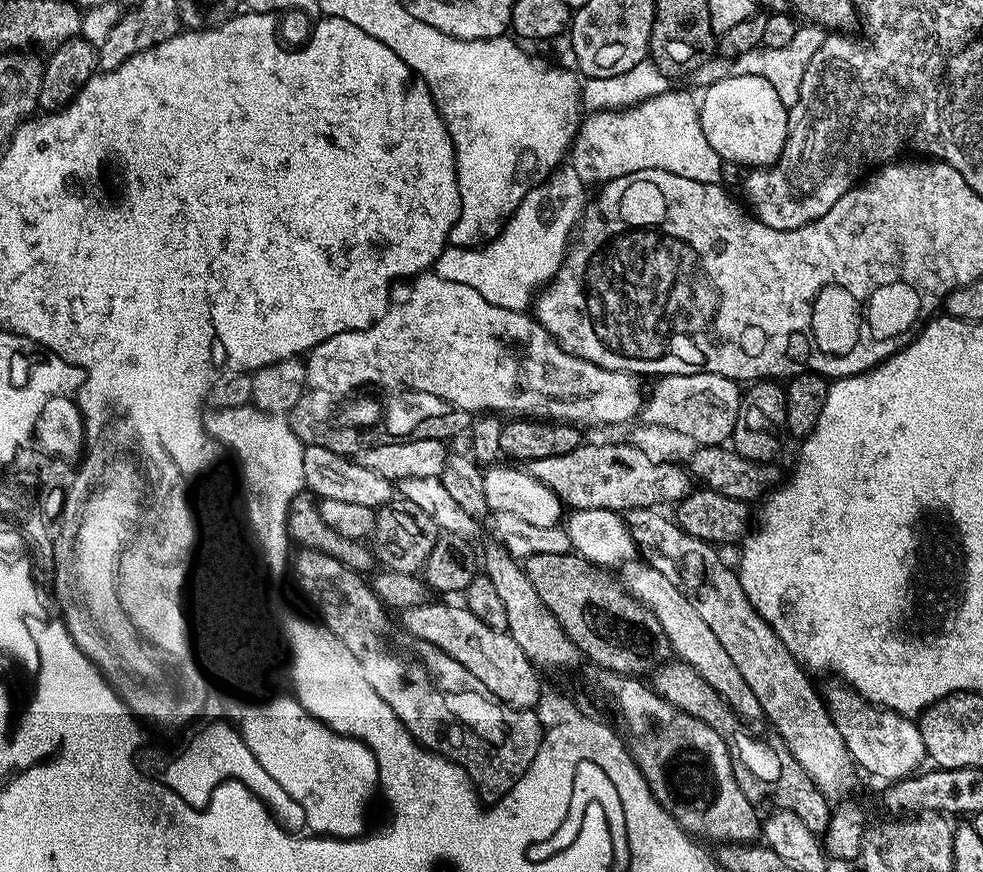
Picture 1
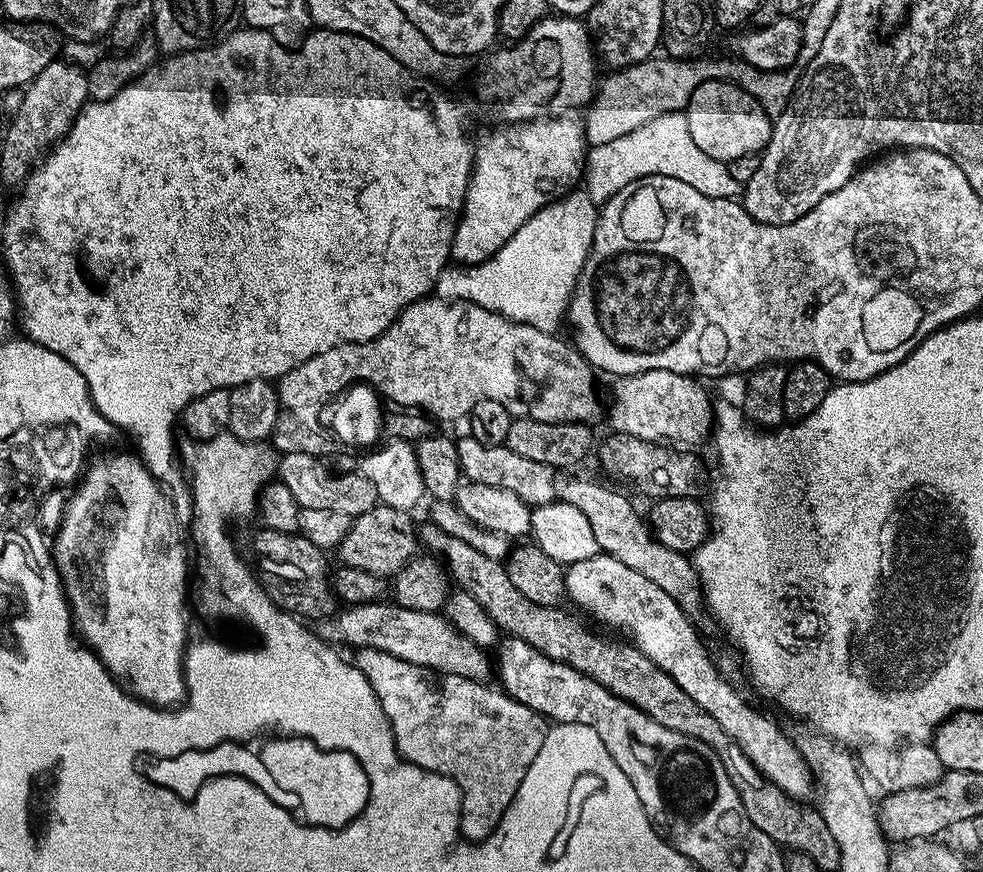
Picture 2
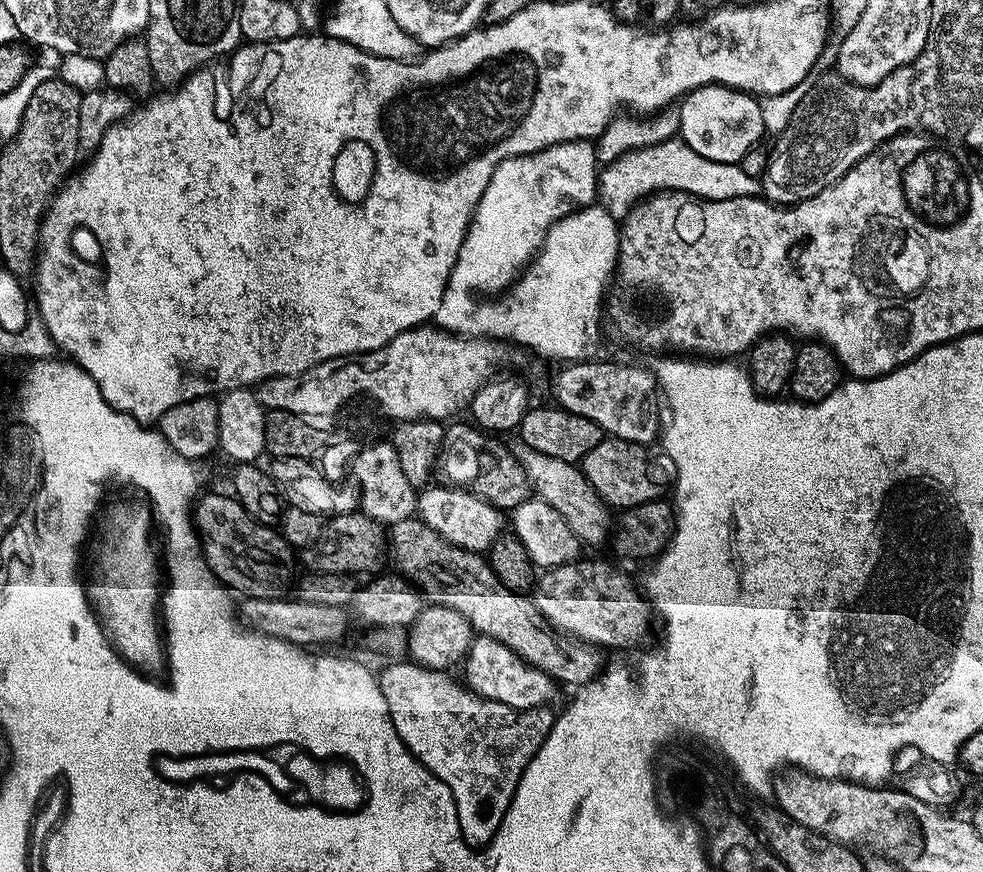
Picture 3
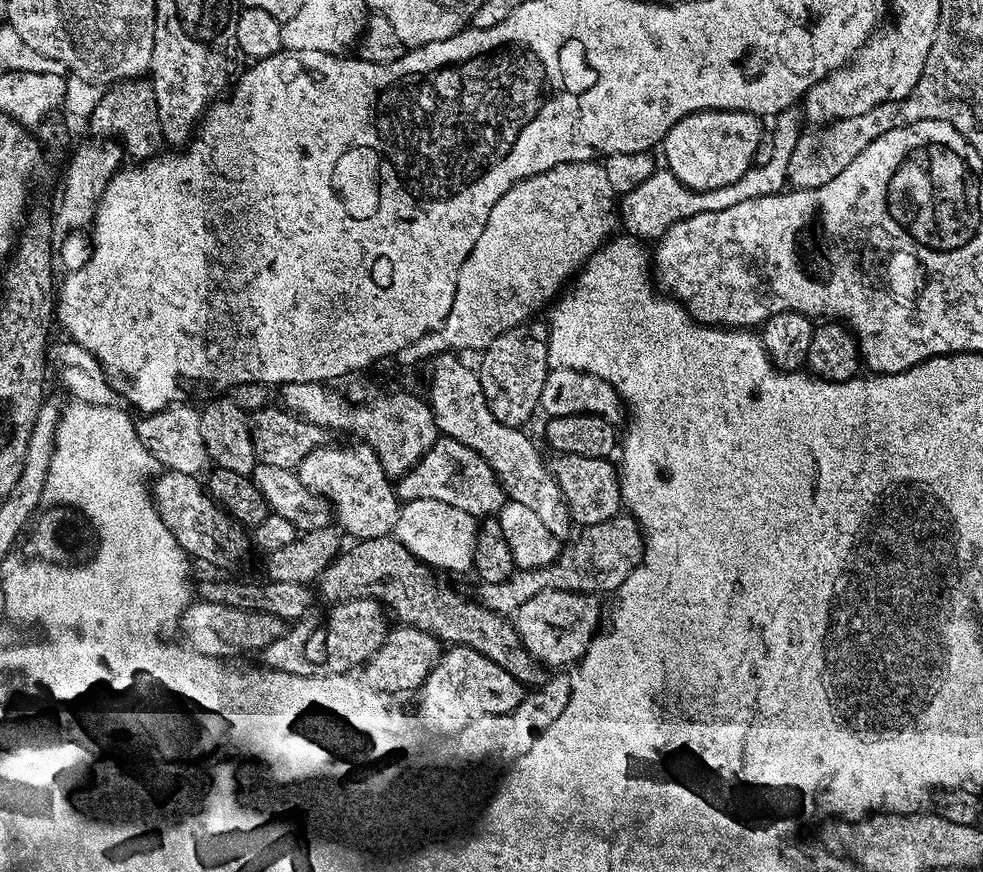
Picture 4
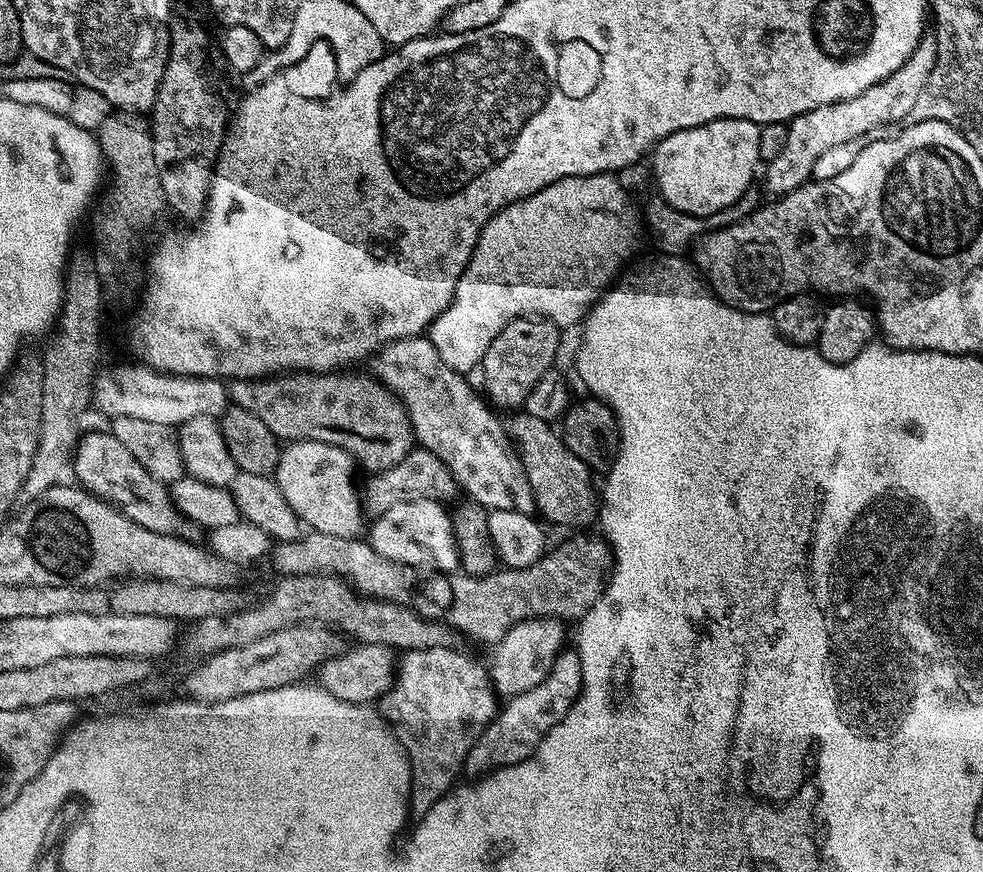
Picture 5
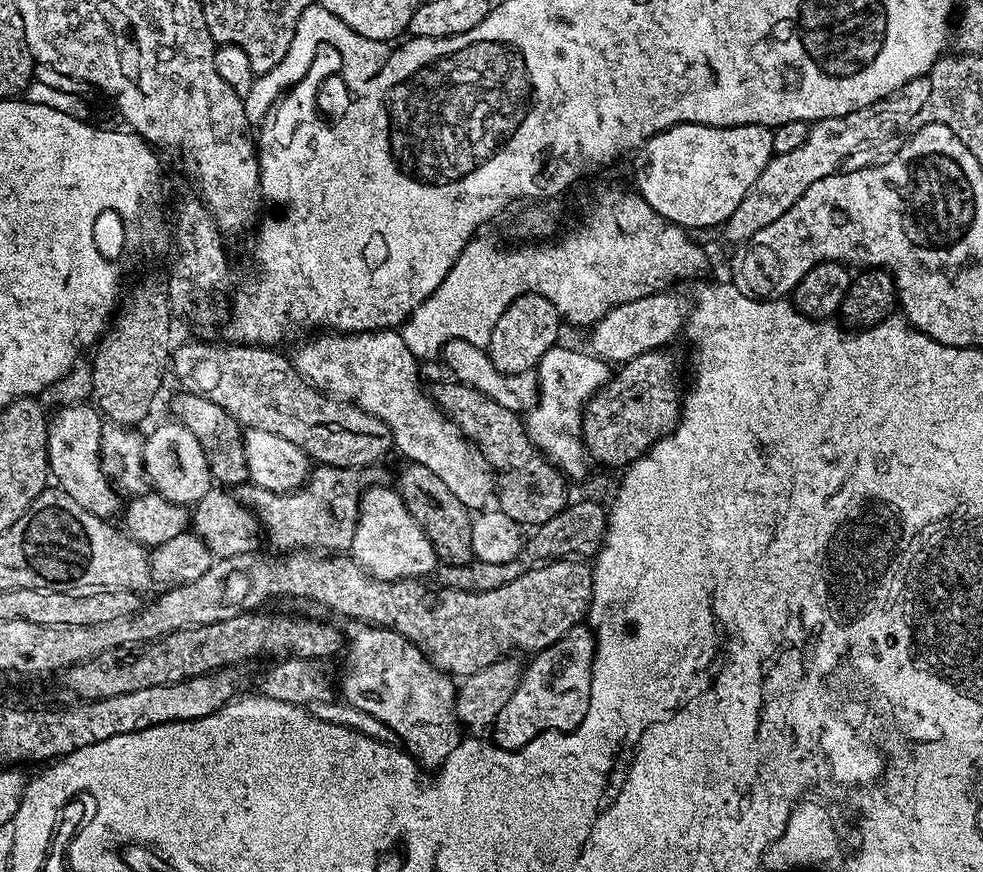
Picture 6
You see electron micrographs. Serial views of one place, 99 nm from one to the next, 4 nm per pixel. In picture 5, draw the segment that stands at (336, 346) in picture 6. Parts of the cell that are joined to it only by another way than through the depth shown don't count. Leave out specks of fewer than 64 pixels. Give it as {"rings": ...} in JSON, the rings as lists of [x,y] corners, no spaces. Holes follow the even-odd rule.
{"rings":[[[427,335],[395,340],[393,344],[380,349],[374,363],[376,363],[375,379],[385,384],[407,408],[415,443],[421,449],[432,451],[447,466],[457,485],[463,491],[464,488],[468,491],[469,501],[494,511],[510,510],[529,514],[536,512],[536,499],[530,490],[530,482],[526,478],[524,467],[516,455],[512,441],[508,439],[503,423],[499,419],[496,421],[497,413],[488,410],[489,405],[485,397],[468,385],[469,377],[465,373],[456,372],[453,368],[448,368],[446,362],[442,362],[438,350],[434,350],[432,341]]]}

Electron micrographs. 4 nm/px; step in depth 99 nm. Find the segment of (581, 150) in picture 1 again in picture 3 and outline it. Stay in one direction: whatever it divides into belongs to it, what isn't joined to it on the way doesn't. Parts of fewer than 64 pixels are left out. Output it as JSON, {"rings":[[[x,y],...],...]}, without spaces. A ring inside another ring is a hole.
{"rings":[[[669,138],[654,146],[636,148],[622,154],[614,162],[603,165],[598,172],[598,204],[614,217],[627,216],[633,206],[657,192],[686,192],[701,200],[726,196],[755,196],[762,184],[757,177],[745,174],[739,164],[710,162],[702,154],[694,154],[679,138]]]}

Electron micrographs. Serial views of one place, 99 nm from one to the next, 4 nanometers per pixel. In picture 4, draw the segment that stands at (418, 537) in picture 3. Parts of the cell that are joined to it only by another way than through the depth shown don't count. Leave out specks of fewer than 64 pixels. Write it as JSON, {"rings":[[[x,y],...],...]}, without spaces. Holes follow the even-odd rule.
{"rings":[[[395,535],[370,538],[353,543],[353,545],[353,548],[345,547],[340,555],[330,561],[322,570],[318,587],[328,602],[357,600],[368,596],[372,600],[380,601],[395,619],[397,616],[396,620],[401,625],[428,631],[448,646],[478,650],[478,654],[486,654],[486,658],[490,658],[492,662],[498,662],[498,666],[502,666],[502,670],[506,670],[514,679],[519,680],[525,686],[539,686],[544,683],[545,669],[524,649],[520,635],[516,633],[516,625],[507,615],[491,612],[475,599],[472,599],[473,601],[467,600],[462,593],[455,592],[446,581],[439,580],[435,576],[437,573],[411,553],[402,542],[396,539]]]}

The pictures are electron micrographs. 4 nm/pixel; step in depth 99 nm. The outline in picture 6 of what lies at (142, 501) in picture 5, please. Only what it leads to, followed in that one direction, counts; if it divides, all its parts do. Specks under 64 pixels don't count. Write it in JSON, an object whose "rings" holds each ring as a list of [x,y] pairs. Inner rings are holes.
{"rings":[[[77,402],[74,404],[66,404],[63,405],[59,409],[61,412],[57,414],[55,417],[54,415],[49,419],[48,421],[48,466],[50,469],[50,476],[53,481],[56,480],[58,483],[59,491],[66,493],[70,498],[74,498],[74,502],[78,502],[78,506],[82,506],[82,510],[90,510],[90,514],[94,514],[95,516],[102,516],[105,518],[112,518],[112,515],[119,513],[122,508],[122,500],[120,504],[120,496],[121,493],[117,491],[117,489],[114,487],[114,484],[111,480],[109,480],[107,474],[105,474],[101,468],[100,463],[100,439],[102,438],[102,430],[101,430],[101,423],[102,423],[102,417],[97,411],[95,407],[91,403],[88,402]]]}

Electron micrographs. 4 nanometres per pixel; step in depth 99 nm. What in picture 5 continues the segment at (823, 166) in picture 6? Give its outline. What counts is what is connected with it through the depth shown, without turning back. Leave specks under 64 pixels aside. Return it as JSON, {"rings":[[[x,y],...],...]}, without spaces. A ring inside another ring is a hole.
{"rings":[[[925,38],[920,41],[914,54],[906,58],[904,65],[890,74],[890,78],[870,86],[870,90],[862,90],[862,94],[854,98],[818,106],[787,121],[786,146],[782,146],[782,154],[778,154],[778,158],[767,161],[765,168],[768,169],[765,172],[763,169],[762,172],[762,180],[764,176],[764,184],[773,192],[773,197],[787,196],[789,192],[809,183],[812,180],[814,162],[818,162],[818,158],[826,150],[830,150],[830,146],[842,146],[842,142],[850,142],[850,138],[867,137],[872,134],[868,132],[875,128],[884,128],[887,124],[899,125],[907,121],[910,110],[914,110],[914,102],[918,102],[918,94],[922,94],[922,89],[930,78],[930,70],[934,70],[935,61],[935,39]]]}

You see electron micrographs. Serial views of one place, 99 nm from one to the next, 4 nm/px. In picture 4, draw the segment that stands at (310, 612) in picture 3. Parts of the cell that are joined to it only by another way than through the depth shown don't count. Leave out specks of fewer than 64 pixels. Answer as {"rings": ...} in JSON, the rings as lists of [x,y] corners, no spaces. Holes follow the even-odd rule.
{"rings":[[[197,599],[189,604],[188,609],[180,615],[178,632],[181,632],[183,643],[203,656],[236,658],[243,652],[259,653],[270,642],[274,642],[284,632],[285,621],[274,614],[258,610],[242,610],[234,606],[222,606],[209,600]]]}

